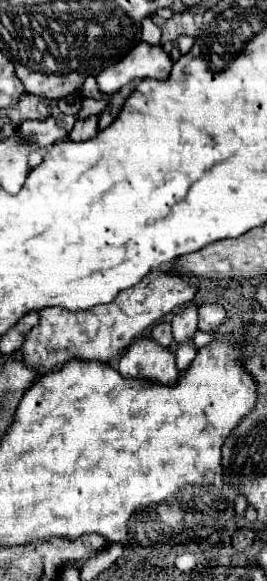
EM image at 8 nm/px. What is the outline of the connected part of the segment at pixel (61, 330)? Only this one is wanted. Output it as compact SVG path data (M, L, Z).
M163 270L151 272L137 286L119 292L119 296L111 304L99 304L93 310L71 312L59 306L43 308L39 312L39 324L29 332L25 346L31 346L31 354L27 348L23 358L25 362L49 362L57 364L59 360L99 360L107 362L121 354L145 328L161 320L173 308L191 302L197 292L197 286L187 276L169 274Z

